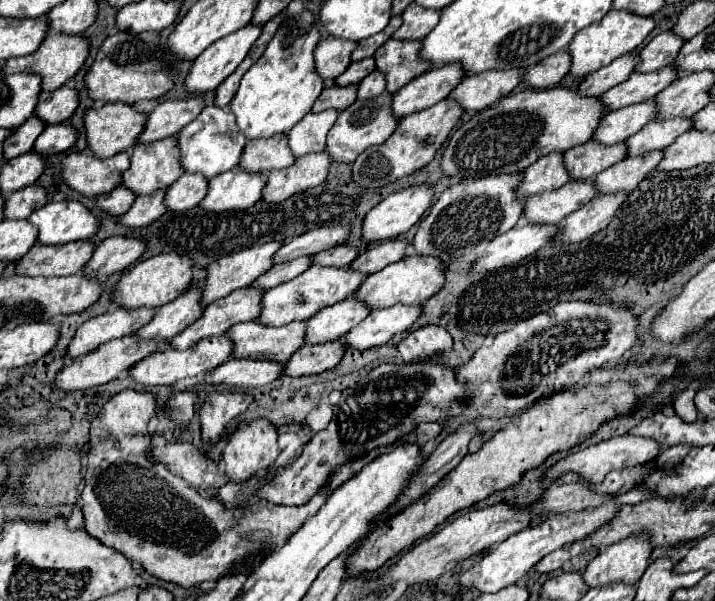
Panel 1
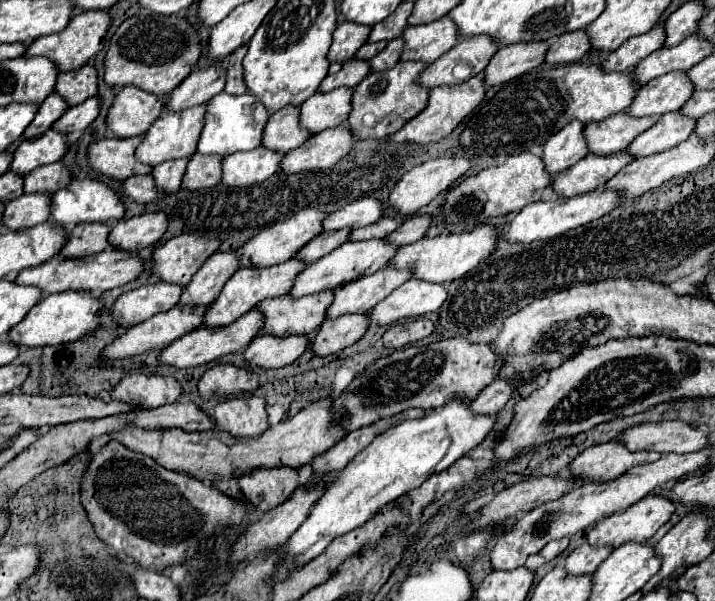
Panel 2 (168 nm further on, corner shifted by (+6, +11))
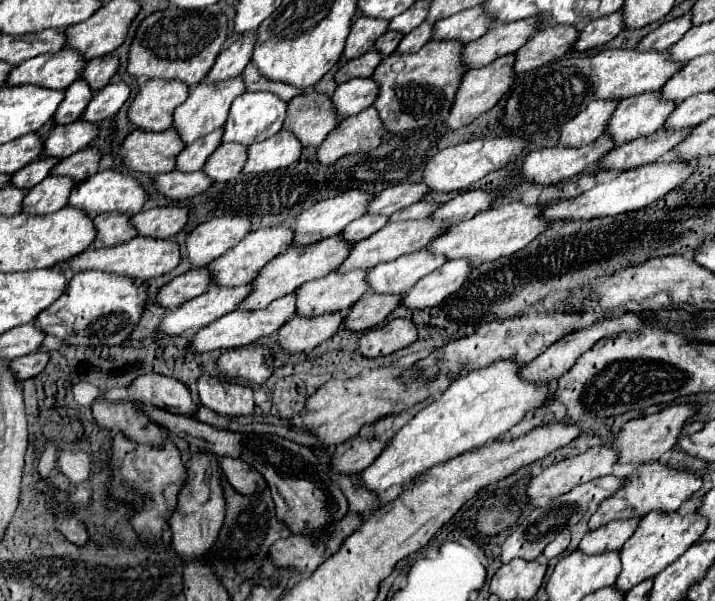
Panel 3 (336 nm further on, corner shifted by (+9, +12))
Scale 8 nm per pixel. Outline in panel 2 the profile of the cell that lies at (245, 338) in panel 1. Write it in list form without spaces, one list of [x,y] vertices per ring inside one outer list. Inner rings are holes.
[[[334,289],[324,293],[314,293],[308,297],[274,297],[268,301],[262,301],[258,309],[266,315],[266,325],[262,333],[288,337],[296,333],[312,335],[316,329],[320,329],[322,321],[326,319],[328,303],[332,303]]]

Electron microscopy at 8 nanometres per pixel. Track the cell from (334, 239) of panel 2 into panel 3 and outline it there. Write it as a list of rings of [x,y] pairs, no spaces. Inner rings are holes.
[[[361,216],[341,230],[341,238],[349,244],[355,244],[355,242],[363,240],[365,236],[371,236],[373,232],[377,232],[385,224],[387,224],[385,216]]]

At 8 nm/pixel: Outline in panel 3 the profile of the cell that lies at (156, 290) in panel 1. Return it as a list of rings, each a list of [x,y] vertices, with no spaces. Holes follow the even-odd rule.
[[[223,216],[193,228],[185,238],[191,268],[203,268],[233,244],[241,242],[249,232],[249,218]]]

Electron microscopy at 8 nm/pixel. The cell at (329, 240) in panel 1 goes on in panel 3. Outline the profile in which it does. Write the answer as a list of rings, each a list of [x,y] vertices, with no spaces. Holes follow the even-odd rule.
[[[399,184],[399,186],[389,186],[381,192],[377,192],[369,204],[367,204],[367,214],[383,214],[391,216],[393,212],[411,206],[413,202],[419,202],[427,194],[427,188],[423,184]]]

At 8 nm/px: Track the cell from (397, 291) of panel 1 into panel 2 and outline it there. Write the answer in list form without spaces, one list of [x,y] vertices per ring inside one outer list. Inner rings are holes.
[[[482,223],[470,231],[464,231],[464,233],[424,237],[416,243],[404,245],[398,249],[398,253],[390,265],[396,269],[412,269],[416,279],[426,279],[432,283],[448,283],[448,281],[454,281],[454,279],[466,275],[480,261],[488,259],[494,253],[496,243],[498,243],[496,227],[492,223]]]

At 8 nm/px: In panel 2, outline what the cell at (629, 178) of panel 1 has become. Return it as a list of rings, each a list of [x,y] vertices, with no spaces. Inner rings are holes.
[[[678,111],[664,113],[654,127],[644,131],[630,143],[628,151],[638,159],[666,151],[672,145],[686,141],[692,135],[694,127],[696,127],[694,117],[684,117],[684,113],[678,113]]]

